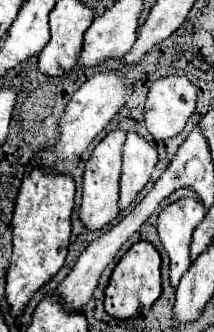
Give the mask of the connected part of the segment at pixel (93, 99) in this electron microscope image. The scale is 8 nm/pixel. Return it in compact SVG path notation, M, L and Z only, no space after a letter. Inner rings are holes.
M103 70L93 74L71 98L71 102L65 108L65 114L59 122L59 142L55 144L55 154L61 160L81 156L91 140L105 130L105 126L119 114L119 110L125 106L129 96L133 94L131 80L117 70Z

